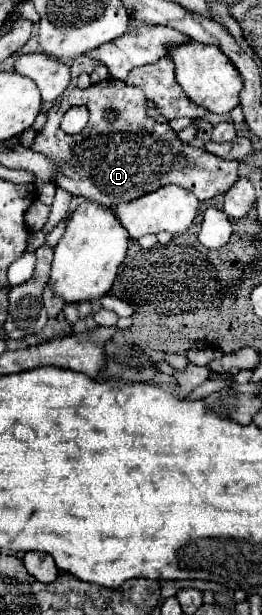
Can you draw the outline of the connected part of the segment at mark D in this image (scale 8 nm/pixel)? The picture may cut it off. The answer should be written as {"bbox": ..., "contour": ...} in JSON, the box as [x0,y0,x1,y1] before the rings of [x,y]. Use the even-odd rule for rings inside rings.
{"bbox":[32,79,240,207],"contour":[[[114,79],[94,83],[88,89],[72,89],[72,93],[66,93],[62,101],[48,111],[48,121],[34,137],[32,149],[50,157],[54,163],[62,163],[58,165],[58,177],[54,179],[58,187],[108,207],[134,201],[136,197],[142,197],[170,183],[180,185],[192,191],[200,201],[206,201],[218,193],[226,193],[240,177],[236,159],[220,159],[206,149],[182,143],[168,123],[148,117],[146,95],[142,89]],[[74,105],[88,107],[88,129],[80,135],[66,135],[60,129],[60,121],[68,107]],[[108,111],[114,111],[116,119],[108,119]],[[116,135],[120,135],[122,141],[114,141],[112,137]],[[88,137],[94,137],[94,145],[80,145]]]}

